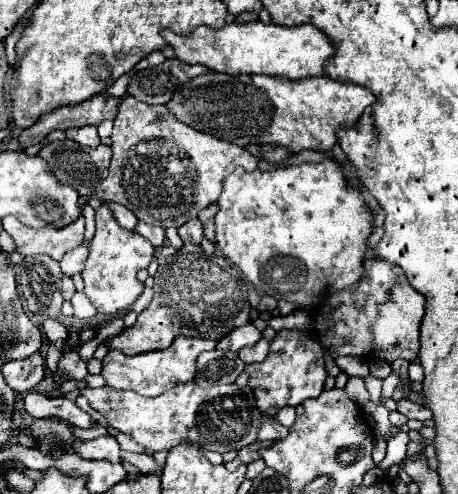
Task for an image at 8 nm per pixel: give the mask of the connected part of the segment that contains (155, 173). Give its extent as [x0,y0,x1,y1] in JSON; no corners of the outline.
[97,97,257,227]

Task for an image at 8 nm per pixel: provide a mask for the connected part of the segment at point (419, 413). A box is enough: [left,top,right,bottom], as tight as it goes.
[397,399,431,421]

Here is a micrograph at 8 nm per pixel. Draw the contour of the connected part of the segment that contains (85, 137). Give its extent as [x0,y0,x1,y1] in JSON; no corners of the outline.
[65,127,101,147]

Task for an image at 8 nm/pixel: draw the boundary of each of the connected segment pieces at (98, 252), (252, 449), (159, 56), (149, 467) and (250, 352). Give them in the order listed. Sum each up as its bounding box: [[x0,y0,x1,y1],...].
[[81,203,155,315],[225,441,265,471],[135,51,165,71],[121,451,163,475],[239,339,269,365]]

